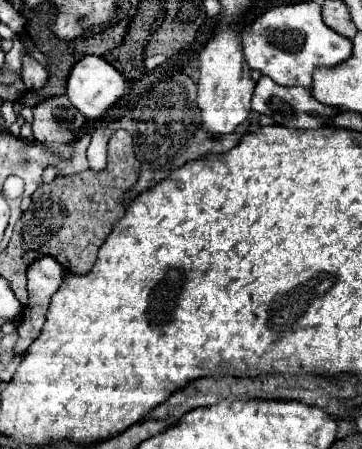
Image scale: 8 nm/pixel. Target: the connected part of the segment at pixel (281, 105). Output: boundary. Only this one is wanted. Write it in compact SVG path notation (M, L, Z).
M262 77L256 83L252 109L270 115L278 125L296 129L314 129L322 125L318 115L324 119L338 115L336 109L318 103L304 87L284 87L270 77Z

